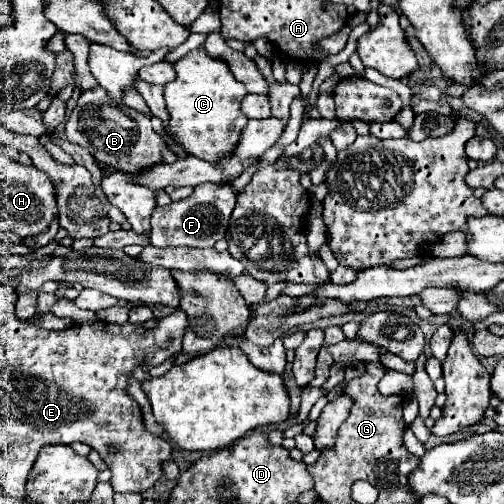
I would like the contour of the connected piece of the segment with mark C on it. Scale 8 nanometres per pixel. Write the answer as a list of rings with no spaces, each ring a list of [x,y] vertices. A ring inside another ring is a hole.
[[[204,46],[188,52],[174,64],[176,80],[164,86],[164,100],[170,112],[170,128],[168,132],[176,138],[178,144],[186,148],[188,154],[216,162],[228,154],[232,154],[240,130],[246,126],[248,118],[240,110],[240,102],[248,94],[244,84],[240,84],[228,64],[224,60],[216,60],[216,56],[208,56]]]

